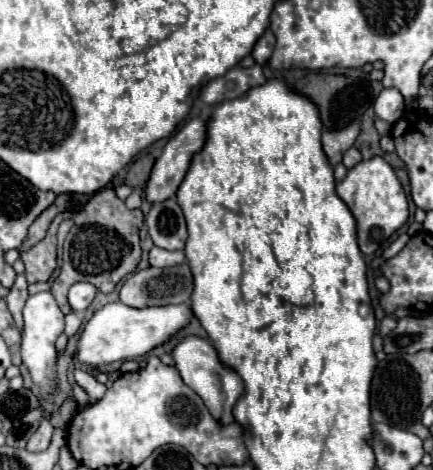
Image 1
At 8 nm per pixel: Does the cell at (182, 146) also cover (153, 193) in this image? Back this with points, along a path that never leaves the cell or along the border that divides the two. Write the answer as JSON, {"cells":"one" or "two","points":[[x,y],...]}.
{"cells":"one","points":[[175,144]]}

